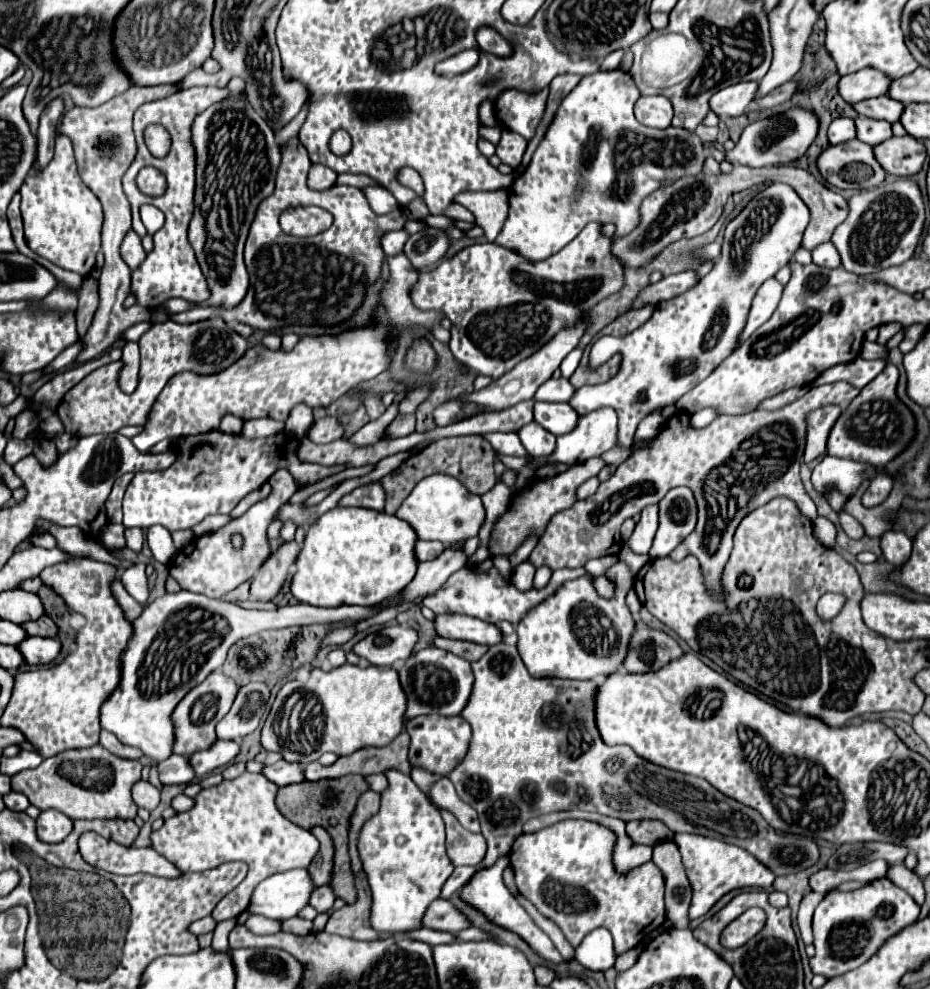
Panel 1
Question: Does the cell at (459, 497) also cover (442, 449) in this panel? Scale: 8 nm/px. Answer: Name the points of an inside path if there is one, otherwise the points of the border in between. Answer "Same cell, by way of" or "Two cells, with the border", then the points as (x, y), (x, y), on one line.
Two cells, with the border (414, 488), (423, 478), (441, 473), (457, 478), (458, 481), (462, 482), (462, 485), (466, 486), (467, 490), (470, 490), (470, 493), (481, 495)

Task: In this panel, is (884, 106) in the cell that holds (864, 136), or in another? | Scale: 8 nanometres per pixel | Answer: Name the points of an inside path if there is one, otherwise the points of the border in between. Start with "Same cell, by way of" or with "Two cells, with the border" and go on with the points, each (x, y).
Two cells, with the border (858, 115), (867, 116), (867, 118), (870, 119), (886, 120), (887, 122), (892, 123)

